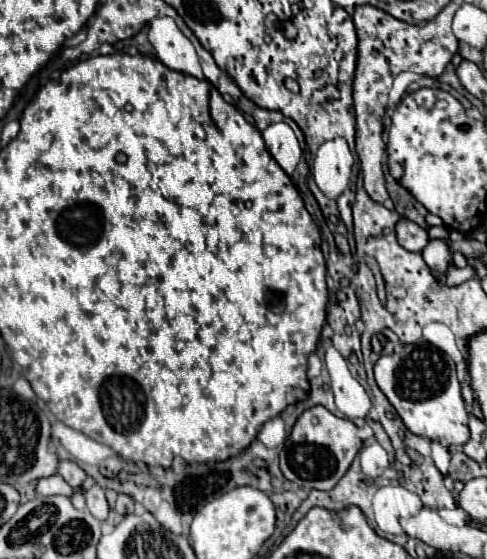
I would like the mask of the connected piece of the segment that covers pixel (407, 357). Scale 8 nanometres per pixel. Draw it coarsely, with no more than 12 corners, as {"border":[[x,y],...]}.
{"border":[[435,345],[375,363],[411,433],[469,441],[455,363]]}

